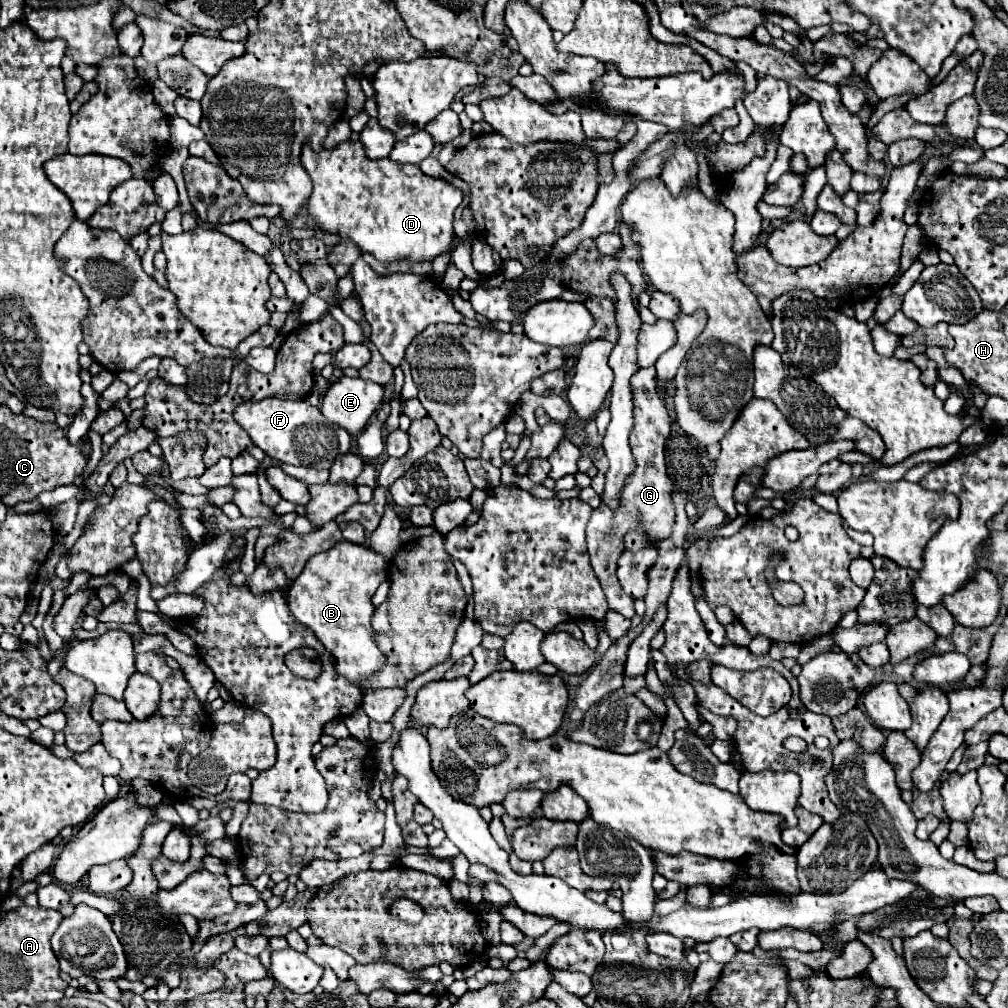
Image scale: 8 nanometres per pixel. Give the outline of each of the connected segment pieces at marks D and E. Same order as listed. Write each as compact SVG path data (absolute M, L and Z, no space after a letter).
M306 142L302 146L302 164L308 172L308 176L312 178L312 184L314 184L314 190L312 190L312 196L308 198L308 212L310 216L314 218L314 222L322 228L322 230L328 230L340 238L350 238L352 242L356 242L356 246L362 250L362 252L370 252L374 254L380 262L394 262L394 260L402 260L402 258L410 258L410 260L432 260L436 258L438 254L442 254L444 250L448 250L448 246L452 244L452 236L454 236L454 230L452 230L452 216L454 216L454 210L460 206L462 202L462 190L456 190L454 184L446 182L444 178L436 178L436 176L428 176L424 174L418 166L412 166L412 164L396 164L394 160L368 160L368 156L364 156L364 146L360 142L342 142L338 144L334 150L320 150L318 154L310 148L310 144Z
M342 376L324 394L320 412L352 436L360 434L370 416L384 404L384 386Z

